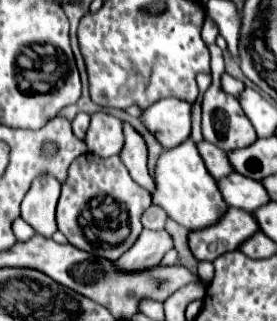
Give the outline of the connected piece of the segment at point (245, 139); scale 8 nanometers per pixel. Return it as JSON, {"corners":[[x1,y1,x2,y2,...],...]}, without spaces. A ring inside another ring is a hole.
{"corners":[[216,43,210,45,210,56,212,85,208,87,208,91,204,93,204,99,202,99,202,133,204,133,206,141,214,143,216,147,220,147,222,151,228,153,228,151,236,151,236,149,248,147,250,143,254,143,258,139,258,135,254,135,254,127,246,119,238,99,234,99,232,95,224,93,222,87,220,87,220,77,225,72,225,62,223,51]]}

